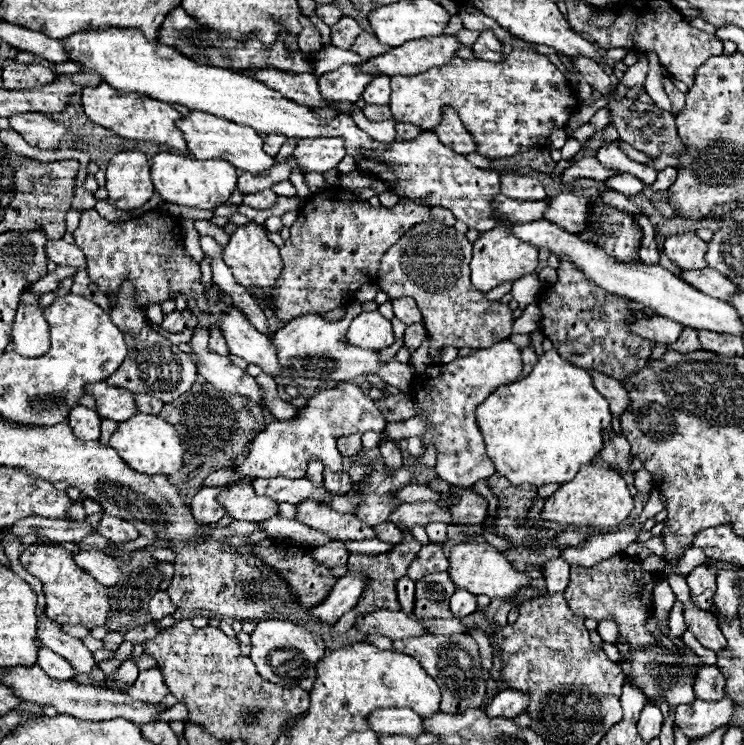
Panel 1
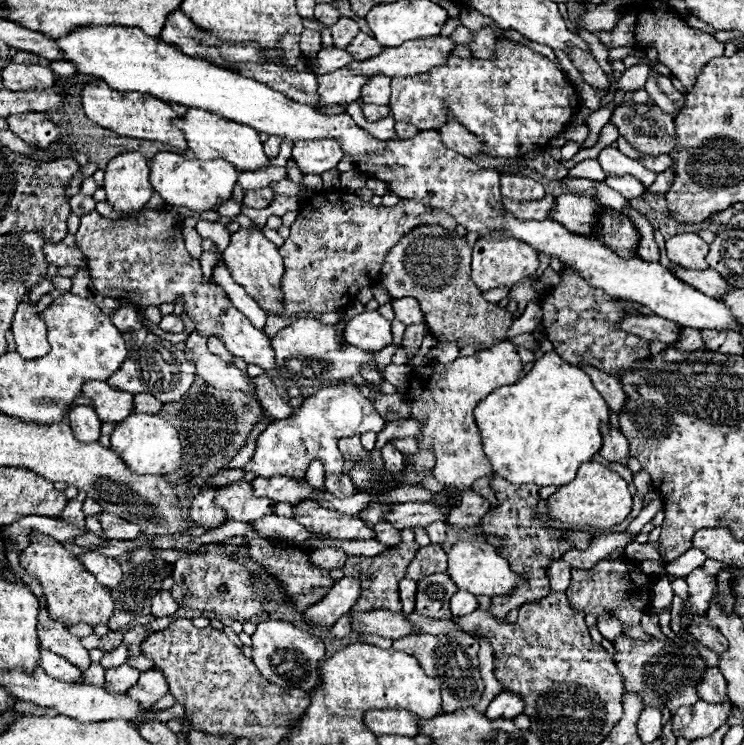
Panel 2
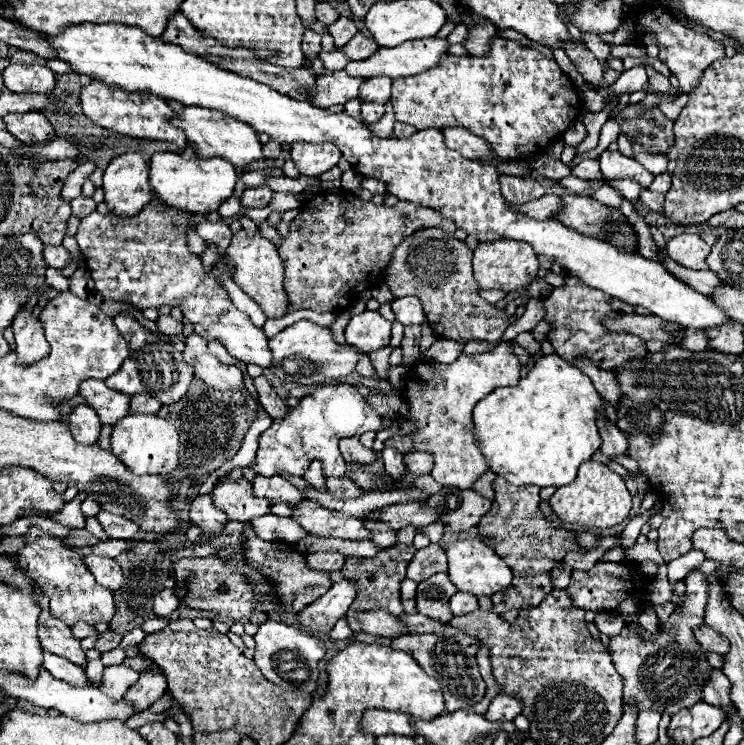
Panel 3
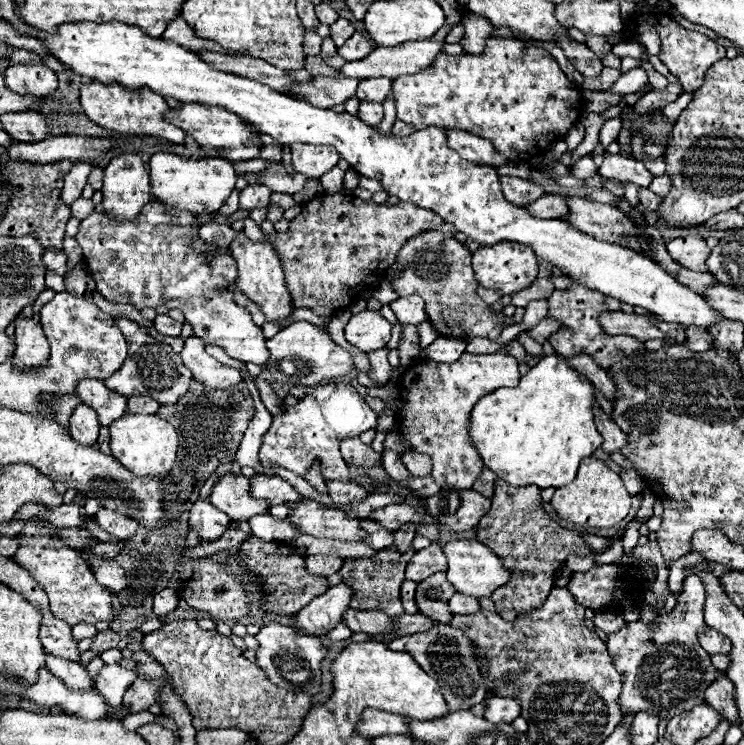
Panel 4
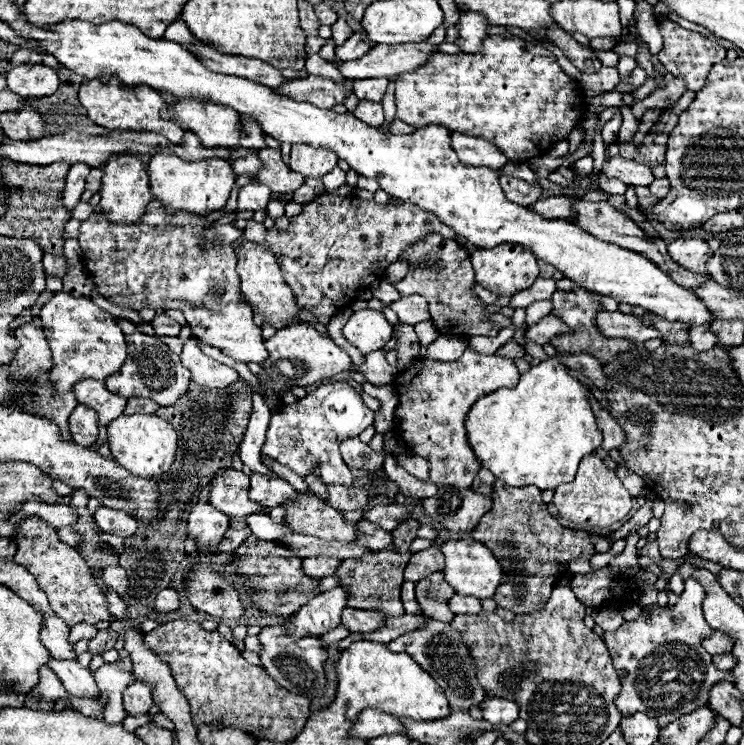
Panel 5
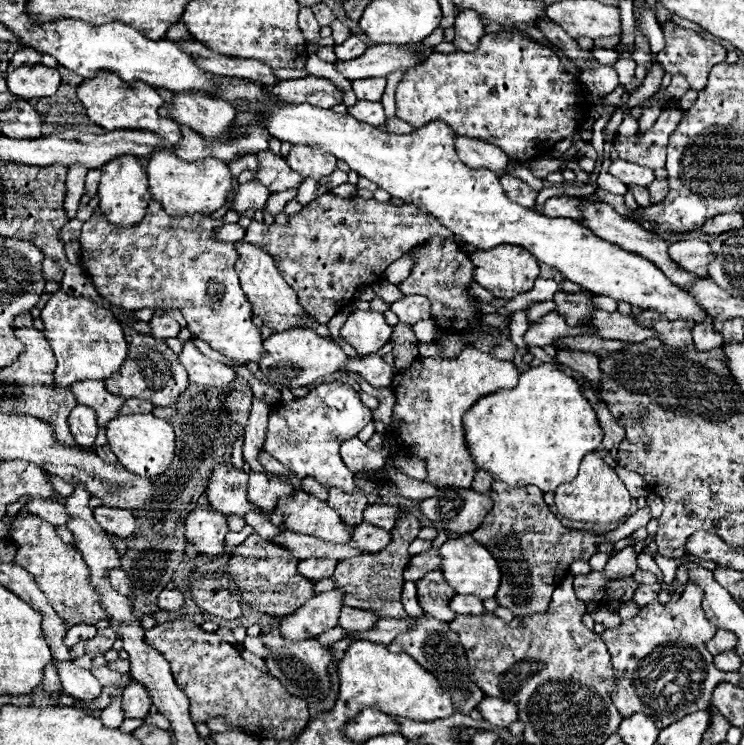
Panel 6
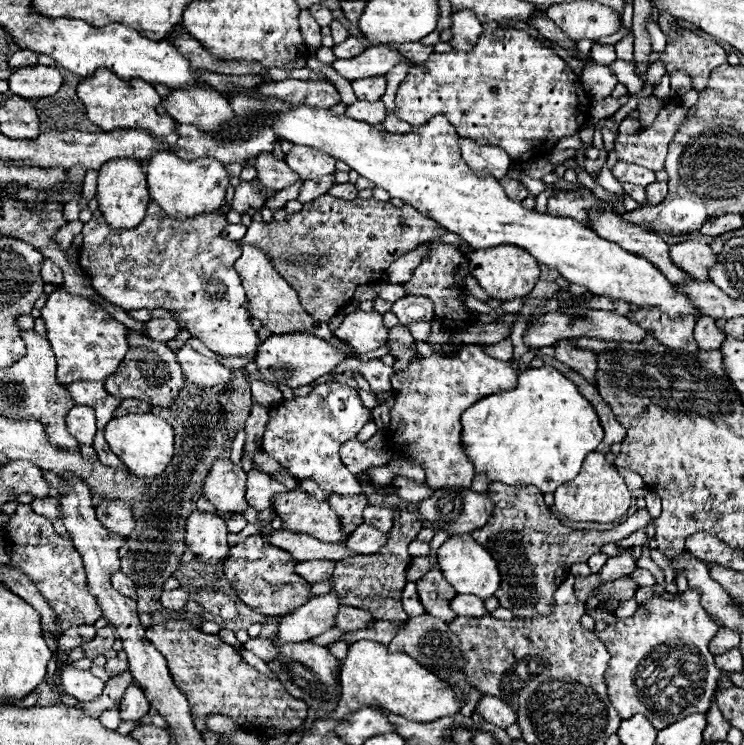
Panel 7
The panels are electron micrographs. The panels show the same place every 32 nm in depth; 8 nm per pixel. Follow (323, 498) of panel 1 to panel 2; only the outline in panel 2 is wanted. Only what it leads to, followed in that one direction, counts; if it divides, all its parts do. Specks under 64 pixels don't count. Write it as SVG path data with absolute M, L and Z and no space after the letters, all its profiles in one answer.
M274 476L274 478L254 478L252 480L252 488L256 496L266 496L272 502L290 502L290 504L298 504L300 500L310 498L310 494L314 492L314 488L304 482L304 484L296 484L284 476Z

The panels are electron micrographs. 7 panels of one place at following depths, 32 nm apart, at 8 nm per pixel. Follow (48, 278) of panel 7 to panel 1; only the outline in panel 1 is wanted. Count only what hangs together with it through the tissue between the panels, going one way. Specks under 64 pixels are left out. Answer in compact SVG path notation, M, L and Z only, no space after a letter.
M48 240L44 250L46 250L48 260L56 262L58 266L86 268L86 256L76 244L68 244L64 240Z

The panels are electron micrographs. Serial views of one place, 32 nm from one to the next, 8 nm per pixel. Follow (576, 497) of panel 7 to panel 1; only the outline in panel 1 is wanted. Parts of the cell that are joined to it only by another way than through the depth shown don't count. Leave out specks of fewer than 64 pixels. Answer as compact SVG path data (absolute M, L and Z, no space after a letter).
M584 464L576 478L568 484L562 484L544 504L544 512L540 514L542 520L552 520L560 524L574 524L574 526L592 526L592 528L610 528L626 520L632 512L632 496L628 492L628 484L624 478L610 470L600 468L598 464Z

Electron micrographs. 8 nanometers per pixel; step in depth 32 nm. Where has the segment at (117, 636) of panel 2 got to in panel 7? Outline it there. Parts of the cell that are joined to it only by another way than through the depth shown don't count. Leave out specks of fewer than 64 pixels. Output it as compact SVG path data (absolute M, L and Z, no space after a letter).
M104 626L104 628L100 628L94 640L82 644L84 656L94 658L94 656L98 656L98 654L104 654L106 650L112 648L114 640L116 640L116 638L114 638L114 628L112 628L112 626Z

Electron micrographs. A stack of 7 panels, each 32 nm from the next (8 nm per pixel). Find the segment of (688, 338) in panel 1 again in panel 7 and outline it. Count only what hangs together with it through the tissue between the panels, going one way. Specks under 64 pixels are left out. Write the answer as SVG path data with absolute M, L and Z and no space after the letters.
M702 316L696 322L694 328L694 338L698 342L700 350L718 350L722 340L724 340L724 330L716 326L716 320L710 316Z

